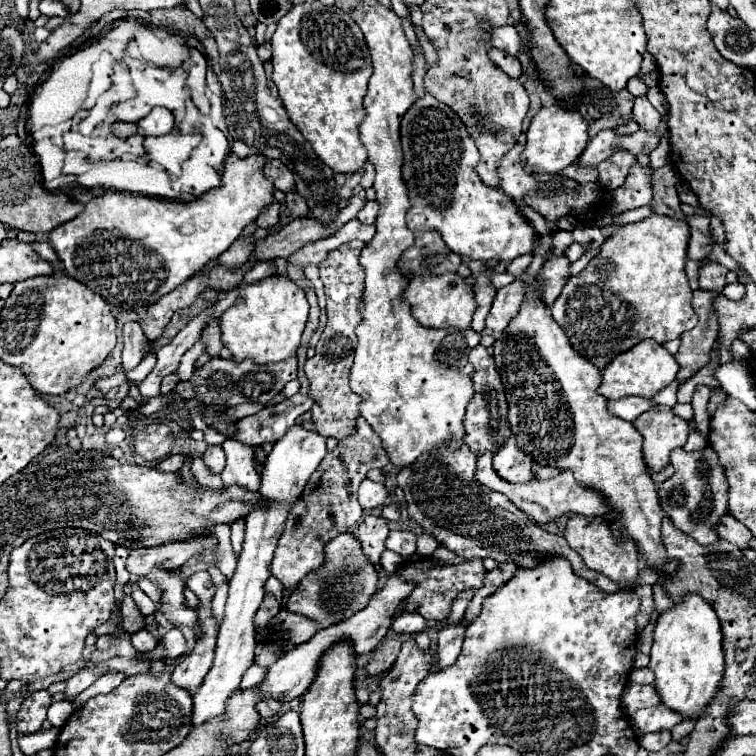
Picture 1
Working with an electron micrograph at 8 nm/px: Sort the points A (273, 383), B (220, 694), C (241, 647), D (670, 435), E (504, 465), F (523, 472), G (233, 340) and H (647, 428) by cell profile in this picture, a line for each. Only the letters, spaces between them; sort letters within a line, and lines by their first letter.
A
B C
D H
E F
G

